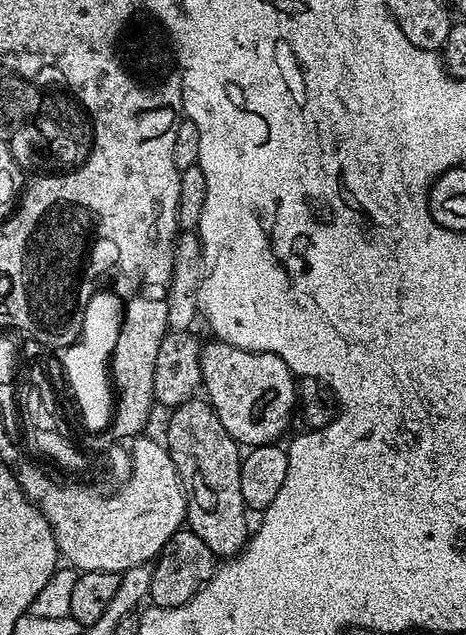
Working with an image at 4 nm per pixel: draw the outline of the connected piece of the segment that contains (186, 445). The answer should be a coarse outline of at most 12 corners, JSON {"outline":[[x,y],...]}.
{"outline":[[210,403],[169,414],[185,525],[229,560],[248,541],[240,447]]}

